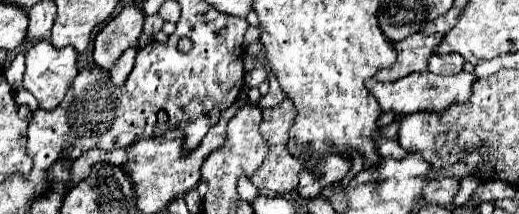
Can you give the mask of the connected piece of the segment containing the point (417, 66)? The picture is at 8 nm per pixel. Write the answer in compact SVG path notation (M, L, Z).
M414 33L398 43L394 43L398 51L398 61L390 69L382 69L376 73L378 81L398 81L414 71L426 71L428 59L434 53L434 47L442 41L442 35L424 35Z

